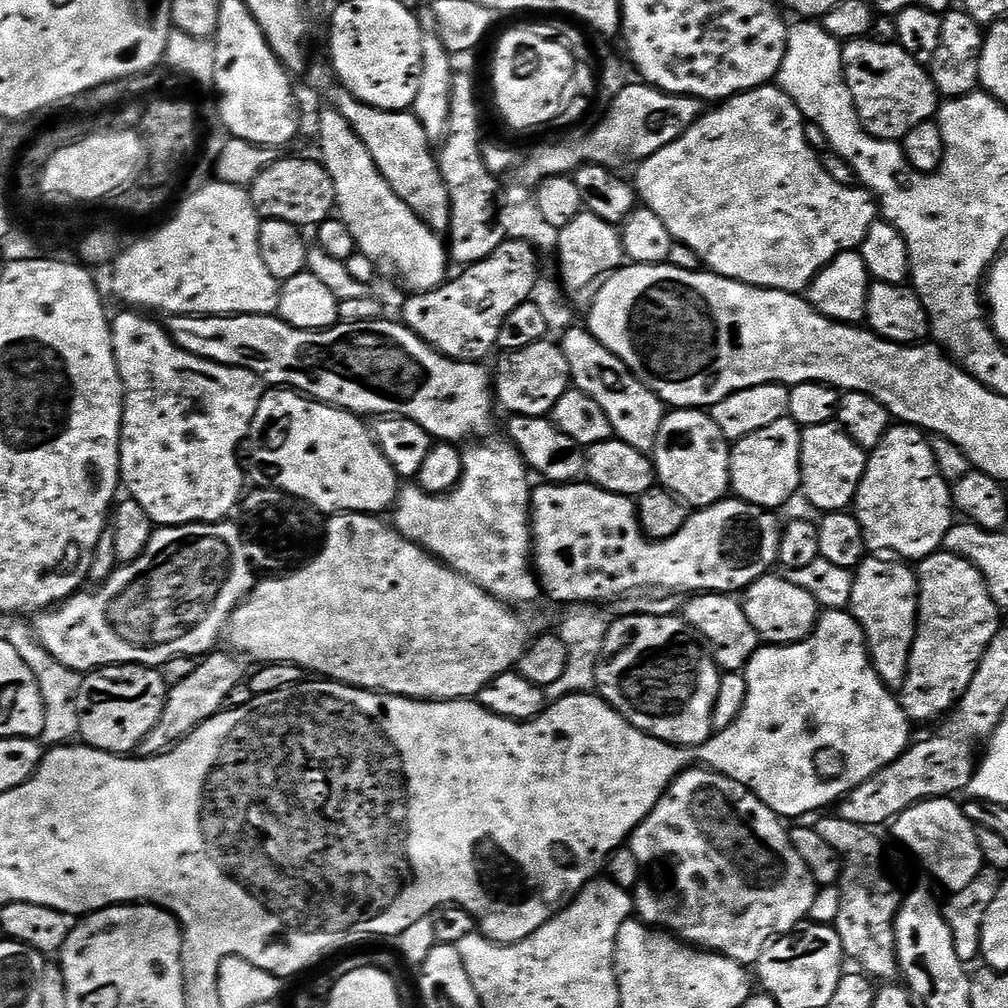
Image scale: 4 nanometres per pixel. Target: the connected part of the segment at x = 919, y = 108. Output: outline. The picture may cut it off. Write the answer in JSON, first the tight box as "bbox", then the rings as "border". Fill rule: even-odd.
{"bbox":[843,38,938,141],"border":[[[865,38],[862,40],[849,40],[843,45],[844,49],[844,77],[850,86],[850,94],[854,97],[856,113],[860,116],[860,121],[864,123],[865,130],[871,136],[877,136],[879,140],[903,141],[914,126],[922,122],[933,119],[937,114],[936,100],[938,93],[929,69],[924,68],[919,59],[909,54],[899,42],[887,44],[884,40],[872,40]]]}

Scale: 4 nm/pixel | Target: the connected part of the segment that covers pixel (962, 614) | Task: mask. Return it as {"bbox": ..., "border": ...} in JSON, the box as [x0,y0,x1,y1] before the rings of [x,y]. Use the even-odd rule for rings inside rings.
{"bbox":[898,550,1002,721],"border":[[[941,550],[919,561],[918,579],[920,611],[916,614],[916,637],[898,699],[909,720],[939,721],[964,697],[970,678],[974,678],[994,634],[998,634],[1002,609],[992,600],[979,569],[954,553]]]}

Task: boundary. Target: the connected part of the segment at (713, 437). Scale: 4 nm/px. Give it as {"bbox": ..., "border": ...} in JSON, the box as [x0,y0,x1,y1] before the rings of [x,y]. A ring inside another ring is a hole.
{"bbox":[654,408,730,509],"border":[[[678,408],[669,411],[662,422],[658,442],[654,449],[656,479],[669,492],[683,500],[689,509],[710,508],[729,495],[730,442],[718,430],[718,422],[698,408]]]}

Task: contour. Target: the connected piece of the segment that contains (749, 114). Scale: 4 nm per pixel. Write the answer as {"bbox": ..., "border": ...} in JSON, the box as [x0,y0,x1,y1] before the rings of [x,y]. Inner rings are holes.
{"bbox":[634,84,878,293],"border":[[[764,84],[761,88],[751,88],[749,92],[739,92],[736,96],[729,96],[727,100],[717,103],[713,110],[705,111],[699,116],[683,134],[670,146],[662,146],[654,154],[650,154],[644,160],[639,161],[634,179],[634,187],[637,197],[642,201],[643,207],[654,210],[662,222],[666,222],[666,230],[670,230],[673,241],[677,244],[690,246],[694,254],[698,254],[701,265],[709,272],[715,272],[717,276],[725,276],[731,280],[737,280],[743,284],[749,284],[755,288],[769,288],[770,290],[782,290],[783,292],[803,293],[810,286],[814,277],[825,268],[830,261],[838,258],[843,252],[855,252],[859,249],[870,226],[874,226],[878,219],[878,201],[871,192],[860,186],[847,188],[842,182],[834,182],[830,174],[824,169],[824,161],[812,149],[808,141],[808,132],[804,115],[798,110],[798,106],[789,96],[772,84]]]}

